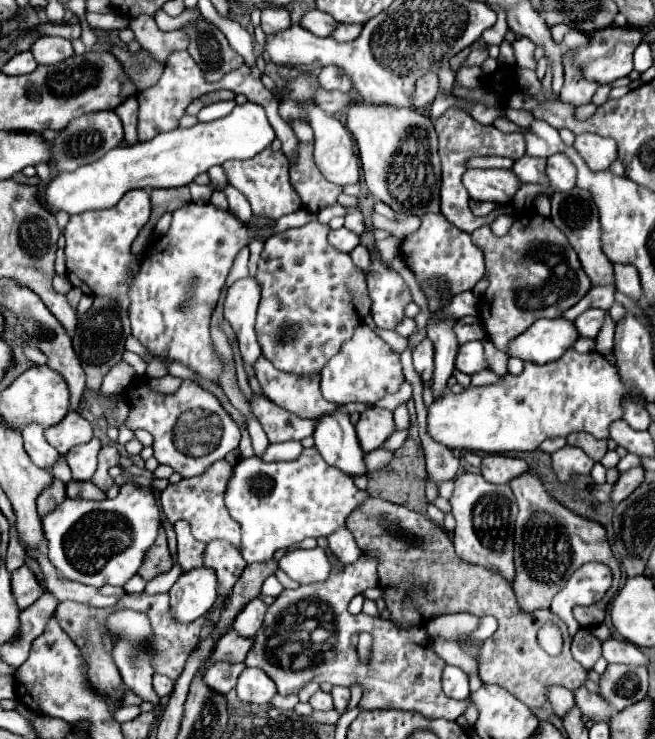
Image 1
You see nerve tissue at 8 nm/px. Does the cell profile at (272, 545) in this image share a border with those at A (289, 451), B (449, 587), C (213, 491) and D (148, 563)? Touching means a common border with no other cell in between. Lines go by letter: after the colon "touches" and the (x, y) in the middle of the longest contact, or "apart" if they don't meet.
A: touches (279, 460)
B: touches (354, 509)
C: touches (231, 515)
D: apart

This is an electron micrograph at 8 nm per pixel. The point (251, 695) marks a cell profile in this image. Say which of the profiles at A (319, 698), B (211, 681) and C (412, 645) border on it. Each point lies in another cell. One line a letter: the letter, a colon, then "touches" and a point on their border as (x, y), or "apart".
A: apart
B: touches (238, 677)
C: touches (266, 674)

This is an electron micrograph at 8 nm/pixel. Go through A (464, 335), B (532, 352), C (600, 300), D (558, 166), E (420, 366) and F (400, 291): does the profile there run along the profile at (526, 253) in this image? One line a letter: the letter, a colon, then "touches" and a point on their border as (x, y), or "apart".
A: touches (484, 329)
B: touches (529, 327)
C: touches (577, 302)
D: apart
E: apart
F: apart

